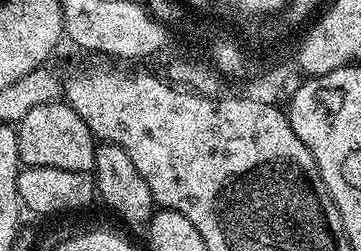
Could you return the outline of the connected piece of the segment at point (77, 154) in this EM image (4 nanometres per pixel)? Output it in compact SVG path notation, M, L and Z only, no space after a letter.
M67 102L43 103L38 105L38 109L30 109L30 113L20 119L18 130L21 164L30 167L92 171L97 140L86 121L82 121L82 117L78 117L78 113L74 113L74 109L69 107Z

